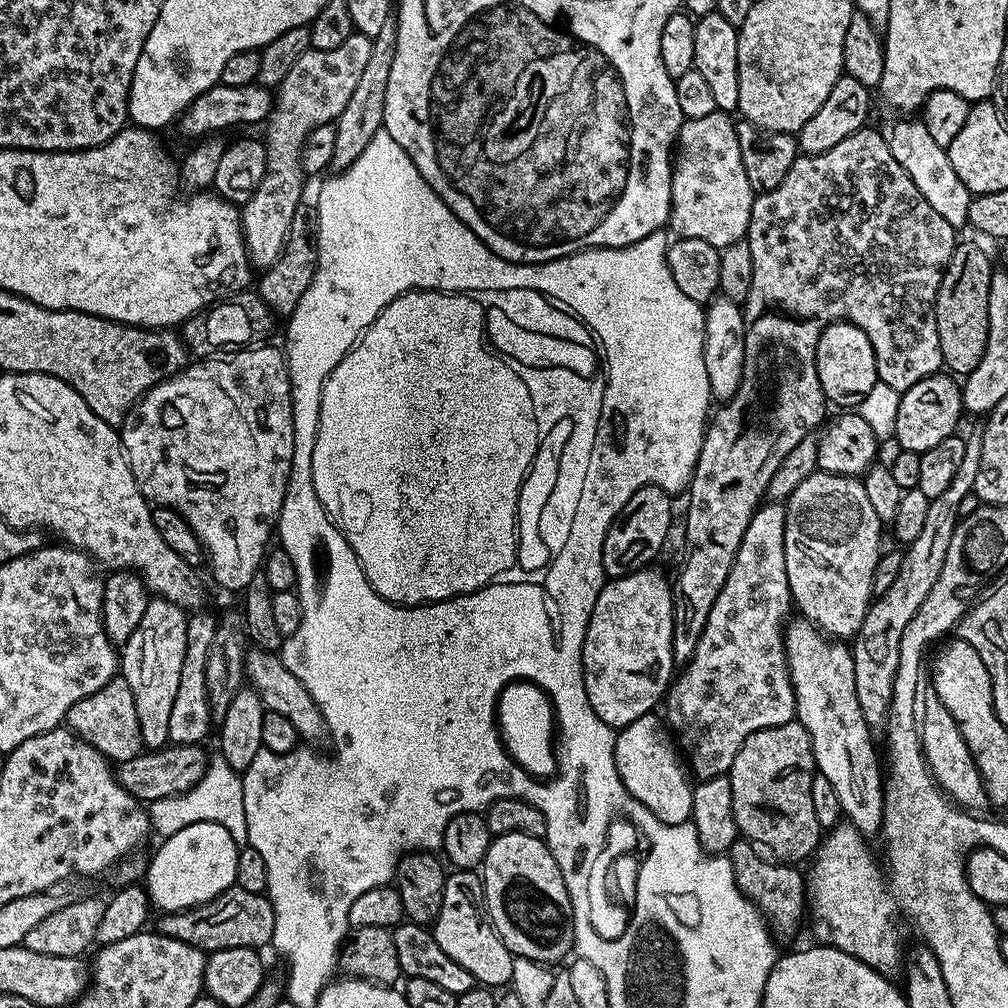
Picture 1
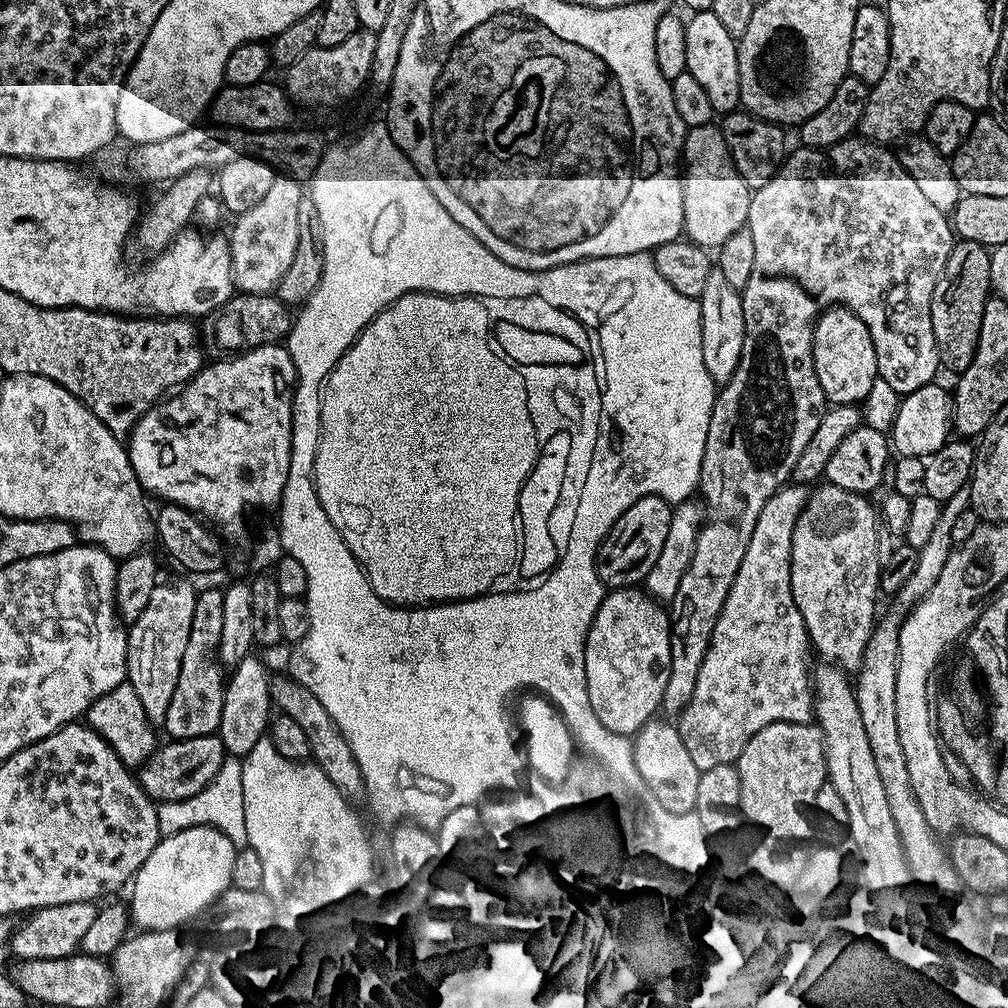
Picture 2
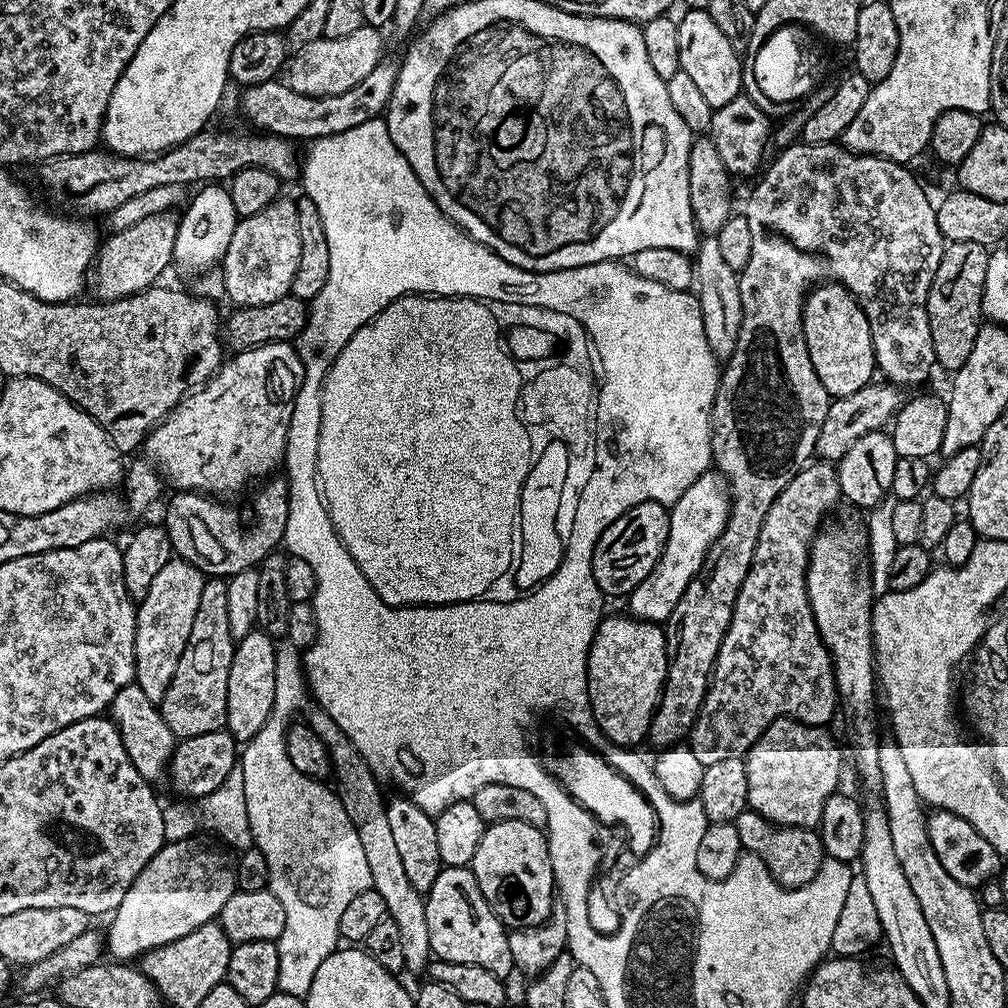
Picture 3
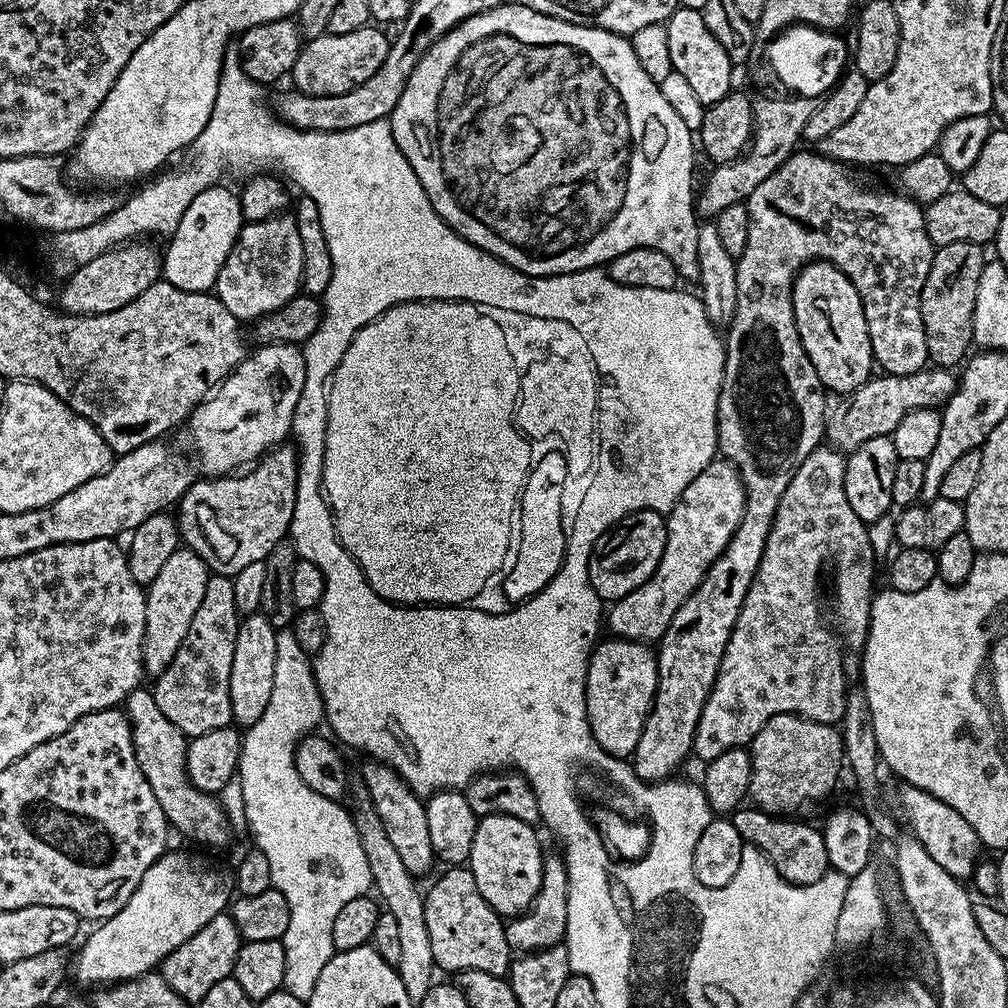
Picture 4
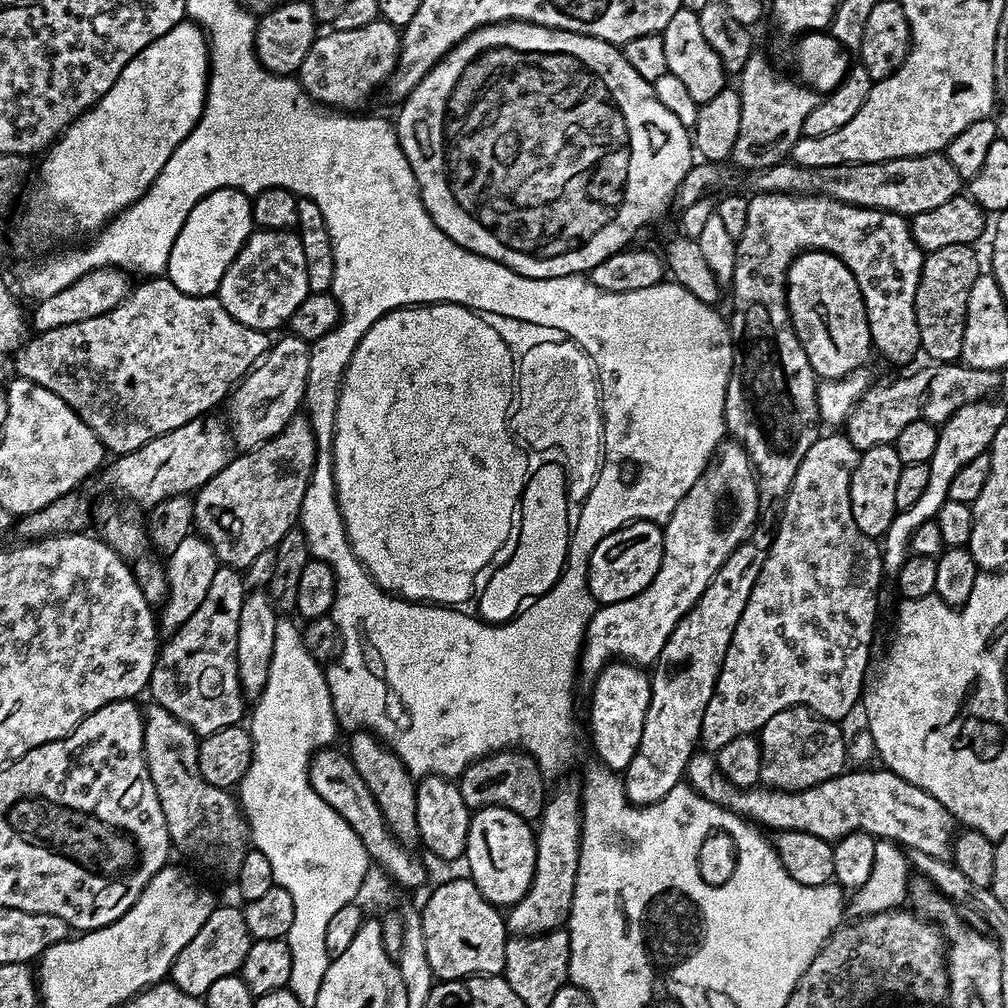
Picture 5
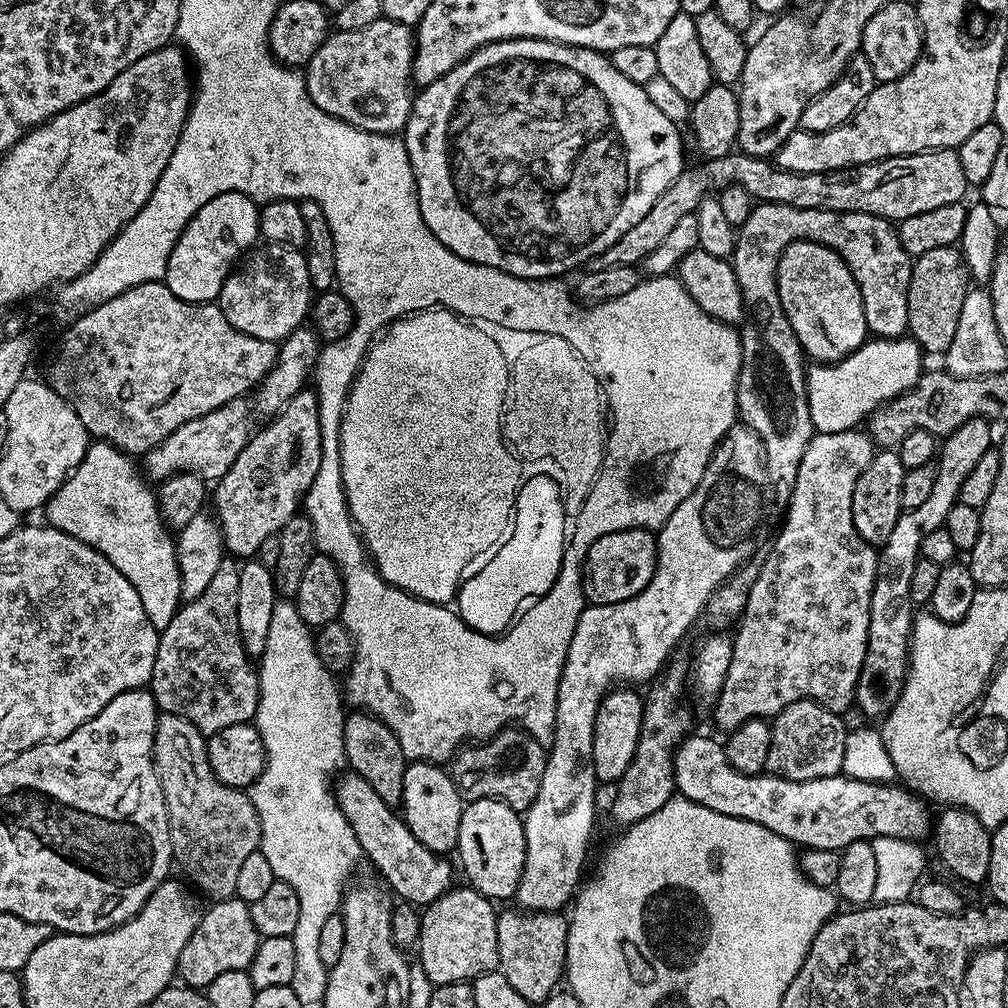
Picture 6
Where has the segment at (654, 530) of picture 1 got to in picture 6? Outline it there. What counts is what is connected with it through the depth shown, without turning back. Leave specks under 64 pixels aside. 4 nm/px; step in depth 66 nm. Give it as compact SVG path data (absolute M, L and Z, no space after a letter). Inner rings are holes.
M627 528L614 534L606 534L590 546L584 559L582 573L582 596L592 604L617 604L626 598L634 598L650 582L656 572L656 541L657 537L646 528Z

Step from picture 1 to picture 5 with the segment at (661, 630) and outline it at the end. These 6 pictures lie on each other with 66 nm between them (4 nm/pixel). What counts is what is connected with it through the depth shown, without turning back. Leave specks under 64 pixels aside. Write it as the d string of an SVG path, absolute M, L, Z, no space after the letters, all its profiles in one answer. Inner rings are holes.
M627 662L606 665L591 681L592 705L588 708L588 728L592 731L592 748L605 769L623 773L638 750L642 726L646 726L646 710L650 706L652 682L643 667Z

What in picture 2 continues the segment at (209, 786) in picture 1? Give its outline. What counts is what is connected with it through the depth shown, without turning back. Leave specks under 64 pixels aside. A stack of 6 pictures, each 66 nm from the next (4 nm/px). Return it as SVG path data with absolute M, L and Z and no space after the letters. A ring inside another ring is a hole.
M225 757L221 770L210 786L188 800L176 800L174 803L161 801L157 805L156 813L163 837L172 836L196 825L206 825L226 834L238 850L247 847L243 761L239 757Z

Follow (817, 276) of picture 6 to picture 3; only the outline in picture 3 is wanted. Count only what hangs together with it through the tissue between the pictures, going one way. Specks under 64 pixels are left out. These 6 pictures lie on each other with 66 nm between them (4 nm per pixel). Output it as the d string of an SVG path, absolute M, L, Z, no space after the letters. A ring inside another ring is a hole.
M835 282L821 284L824 284L821 288L813 287L804 301L804 341L806 350L810 354L812 369L818 374L822 386L826 386L829 397L835 398L854 394L854 390L862 390L867 384L873 383L872 372L877 371L876 355L870 322L862 306L840 284Z

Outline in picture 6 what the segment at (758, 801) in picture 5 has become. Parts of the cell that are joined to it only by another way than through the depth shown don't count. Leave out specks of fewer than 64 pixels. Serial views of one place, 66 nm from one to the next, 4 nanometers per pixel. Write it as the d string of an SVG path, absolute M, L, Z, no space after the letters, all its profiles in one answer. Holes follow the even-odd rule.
M696 735L685 736L676 747L676 792L718 814L766 826L766 830L793 845L801 844L801 849L840 852L850 846L850 842L871 842L879 836L920 842L924 840L924 835L927 837L933 831L934 816L928 813L929 805L917 793L899 783L875 784L843 774L813 780L787 780L771 774L742 774L730 766L719 739L716 741L708 736Z

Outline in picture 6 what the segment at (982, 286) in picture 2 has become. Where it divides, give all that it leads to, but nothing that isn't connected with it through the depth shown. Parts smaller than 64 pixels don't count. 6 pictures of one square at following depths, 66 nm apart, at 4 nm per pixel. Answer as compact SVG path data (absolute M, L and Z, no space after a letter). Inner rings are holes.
M938 246L938 250L926 250L926 254L912 261L910 286L906 298L908 332L918 342L921 353L942 354L954 342L958 318L962 315L962 302L970 287L970 273L959 247Z

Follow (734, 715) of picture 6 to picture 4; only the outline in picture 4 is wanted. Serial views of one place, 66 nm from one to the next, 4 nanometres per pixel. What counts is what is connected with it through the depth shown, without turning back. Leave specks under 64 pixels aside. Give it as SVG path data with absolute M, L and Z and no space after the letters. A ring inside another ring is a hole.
M831 446L815 448L806 458L806 462L802 462L802 466L798 466L794 478L790 478L790 486L786 486L786 490L780 495L778 510L776 511L776 516L772 519L772 529L766 538L766 550L762 550L762 562L758 562L758 570L754 574L754 582L750 582L750 590L746 594L746 602L742 602L742 610L738 614L738 622L730 634L730 642L726 642L726 654L722 654L722 662L712 687L712 693L702 710L702 718L698 722L698 730L692 743L692 750L695 759L698 758L701 762L718 758L718 754L726 754L726 750L734 750L735 748L751 745L752 740L758 734L758 730L762 730L762 726L766 726L766 722L770 722L770 718L774 718L778 714L795 712L797 716L802 716L806 720L817 720L823 724L833 726L841 723L844 711L846 710L846 700L847 694L850 691L850 684L848 684L847 674L844 673L844 652L840 649L840 636L838 633L831 632L828 629L828 624L824 621L824 612L820 609L820 571L823 570L824 563L828 560L828 555L836 556L836 612L844 619L845 634L850 639L856 640L856 642L863 641L864 637L868 634L872 598L874 589L877 587L877 585L875 586L876 548L872 545L871 534L868 533L871 532L869 525L863 524L858 518L858 514L854 514L854 510L850 510L850 502L846 502L846 486L844 485L846 482L845 459L845 453L838 452Z

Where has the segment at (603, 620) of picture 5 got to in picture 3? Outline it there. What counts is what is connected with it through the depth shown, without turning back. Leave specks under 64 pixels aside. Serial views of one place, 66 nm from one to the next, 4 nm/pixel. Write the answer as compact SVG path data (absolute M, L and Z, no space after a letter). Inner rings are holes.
M715 470L703 472L694 482L694 486L686 489L686 494L671 505L670 534L666 538L666 546L650 574L638 582L633 592L626 597L627 611L637 620L651 620L654 624L663 625L670 618L674 606L678 606L678 598L686 594L686 586L690 586L690 578L698 574L710 546L722 534L728 521L730 497L728 482Z

